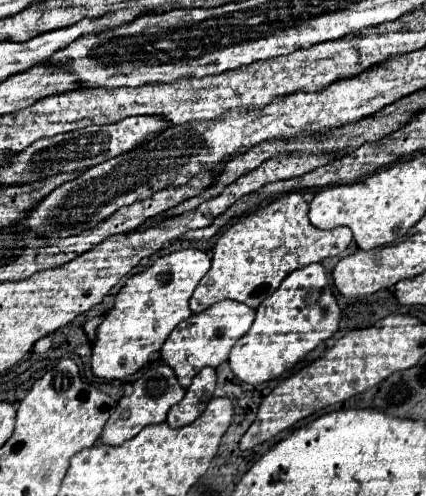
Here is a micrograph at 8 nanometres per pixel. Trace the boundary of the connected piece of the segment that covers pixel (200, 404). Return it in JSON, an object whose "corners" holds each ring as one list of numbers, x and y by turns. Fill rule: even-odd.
{"corners":[[204,367,194,377,192,385,186,389,184,399,168,411,166,423,170,427,184,427,184,425,190,425,192,421,196,421,204,413,208,401,212,399,214,387,216,387,216,369]]}

